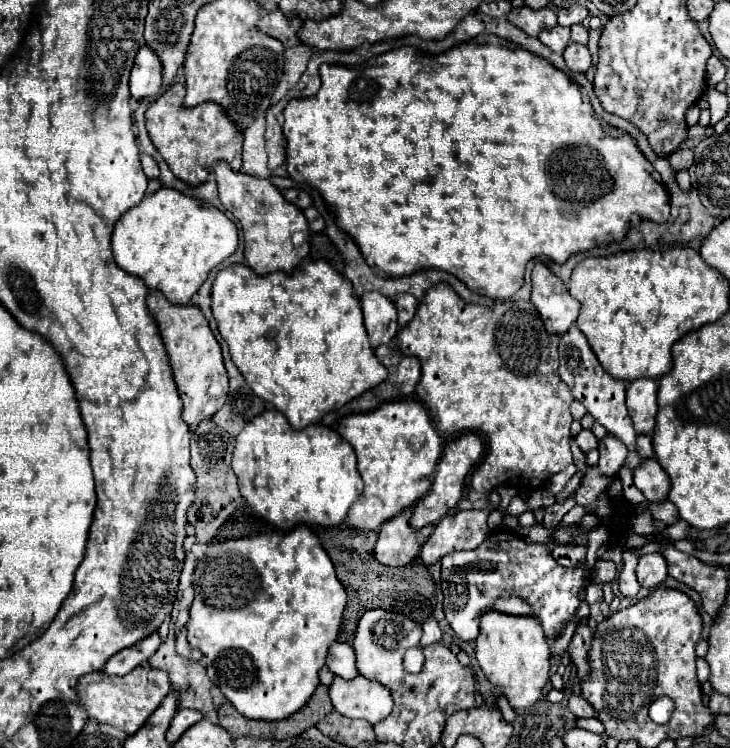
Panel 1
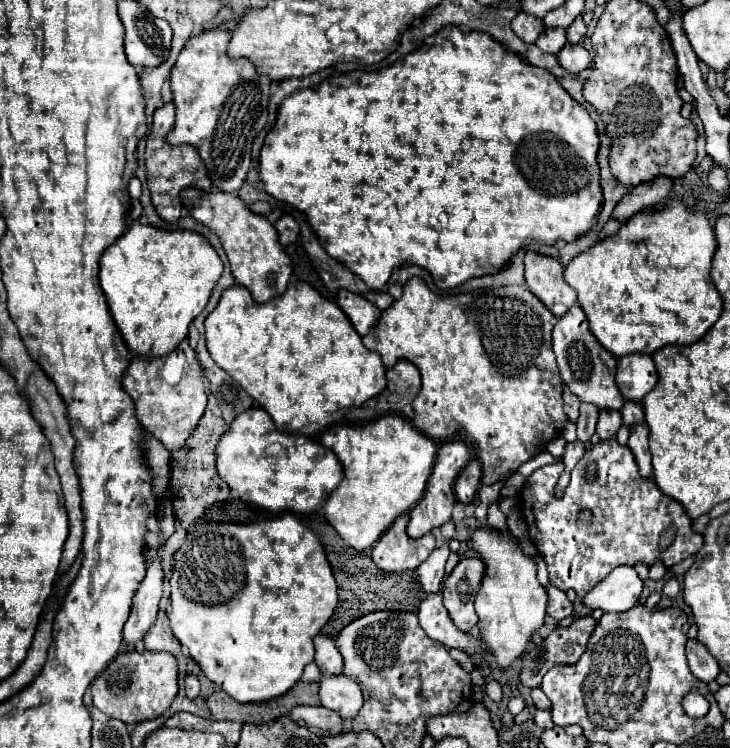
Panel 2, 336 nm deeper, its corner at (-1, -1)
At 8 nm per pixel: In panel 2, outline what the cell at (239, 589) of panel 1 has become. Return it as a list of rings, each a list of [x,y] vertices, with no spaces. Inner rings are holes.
[[[229,497],[225,501],[219,501],[205,509],[205,513],[187,529],[187,537],[173,555],[173,575],[171,575],[171,607],[167,609],[169,617],[169,629],[175,635],[179,643],[185,643],[191,651],[193,661],[201,667],[205,677],[213,683],[217,683],[227,695],[235,697],[239,703],[255,703],[255,701],[269,701],[283,693],[287,693],[301,677],[307,663],[313,661],[313,637],[319,633],[319,629],[329,621],[337,607],[337,585],[329,567],[329,561],[325,557],[323,545],[315,537],[315,533],[299,523],[291,513],[277,515],[275,519],[251,519],[247,517],[247,511],[241,509],[241,499]]]

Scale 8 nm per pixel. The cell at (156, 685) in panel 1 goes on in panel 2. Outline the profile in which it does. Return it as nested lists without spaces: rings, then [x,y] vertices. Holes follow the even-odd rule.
[[[123,651],[91,685],[93,705],[123,723],[141,723],[163,715],[177,697],[177,659],[171,653]]]

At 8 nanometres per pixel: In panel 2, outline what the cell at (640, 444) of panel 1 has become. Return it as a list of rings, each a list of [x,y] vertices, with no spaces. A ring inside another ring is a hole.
[[[625,401],[625,407],[621,409],[621,415],[623,415],[623,423],[627,427],[631,425],[637,425],[637,423],[643,423],[645,421],[645,413],[643,413],[643,405],[637,403],[637,401]]]

